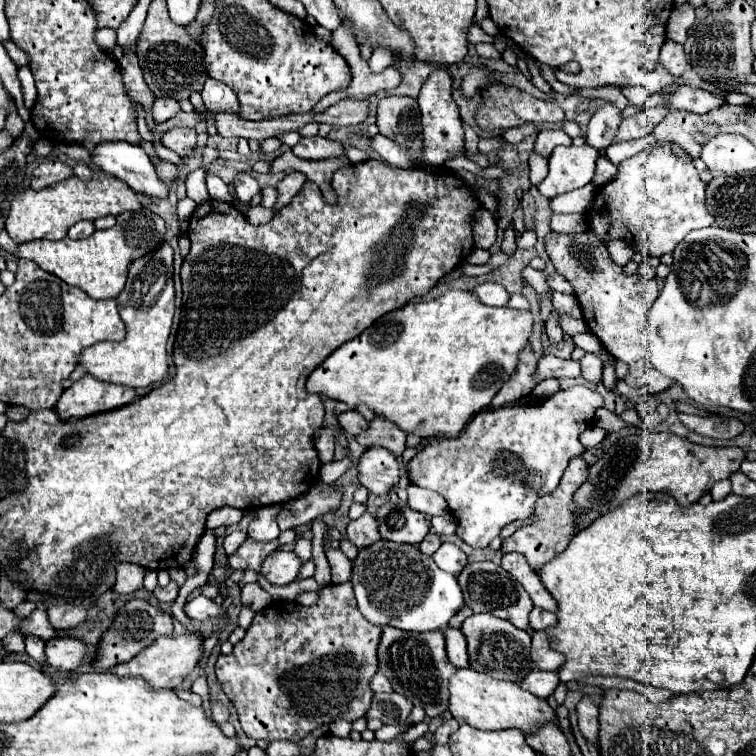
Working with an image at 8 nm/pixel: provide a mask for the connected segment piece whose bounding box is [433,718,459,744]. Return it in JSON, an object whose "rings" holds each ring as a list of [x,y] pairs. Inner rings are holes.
{"rings":[[[455,718],[445,720],[445,722],[435,730],[435,734],[433,734],[435,742],[437,742],[437,744],[447,744],[447,742],[449,742],[449,736],[451,736],[457,728],[459,728],[459,722],[457,722]]]}

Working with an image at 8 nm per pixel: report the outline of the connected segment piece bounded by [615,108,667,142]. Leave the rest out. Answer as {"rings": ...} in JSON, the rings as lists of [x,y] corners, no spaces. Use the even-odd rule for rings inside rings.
{"rings":[[[645,108],[641,114],[635,114],[627,120],[623,120],[619,126],[619,132],[615,136],[615,142],[651,136],[655,126],[665,118],[665,114],[667,114],[667,108]]]}

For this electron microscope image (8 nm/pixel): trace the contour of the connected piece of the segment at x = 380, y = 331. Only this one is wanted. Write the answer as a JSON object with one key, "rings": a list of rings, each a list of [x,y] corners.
{"rings":[[[449,290],[431,302],[409,302],[407,306],[385,314],[357,338],[337,348],[307,378],[307,392],[345,402],[349,408],[365,404],[405,434],[419,438],[455,438],[479,410],[487,408],[493,396],[515,372],[517,354],[525,348],[533,328],[529,310],[491,308],[479,304],[471,292]]]}

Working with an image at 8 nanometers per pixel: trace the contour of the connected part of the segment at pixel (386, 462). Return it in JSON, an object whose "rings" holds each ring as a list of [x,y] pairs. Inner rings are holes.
{"rings":[[[383,448],[365,450],[365,454],[357,462],[359,482],[373,494],[387,494],[401,476],[399,464],[391,452]]]}

